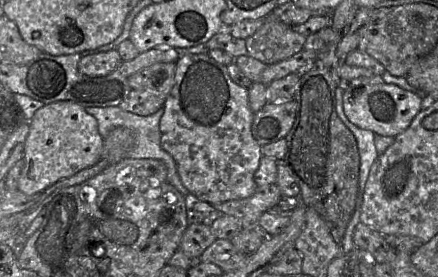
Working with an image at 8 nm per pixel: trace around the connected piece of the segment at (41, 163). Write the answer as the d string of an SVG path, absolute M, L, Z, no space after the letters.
M72 101L45 104L30 120L18 190L26 195L42 193L56 182L95 165L102 158L103 143L98 121L84 107Z

